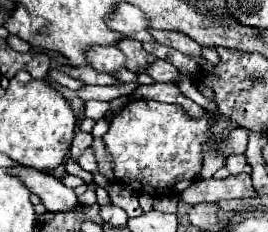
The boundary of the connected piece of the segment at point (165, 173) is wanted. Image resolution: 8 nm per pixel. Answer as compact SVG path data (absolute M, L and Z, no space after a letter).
M131 100L113 116L109 130L103 136L107 150L113 156L115 180L129 184L135 192L153 194L153 190L183 192L201 170L203 144L207 140L207 116L193 120L179 104L155 100Z

